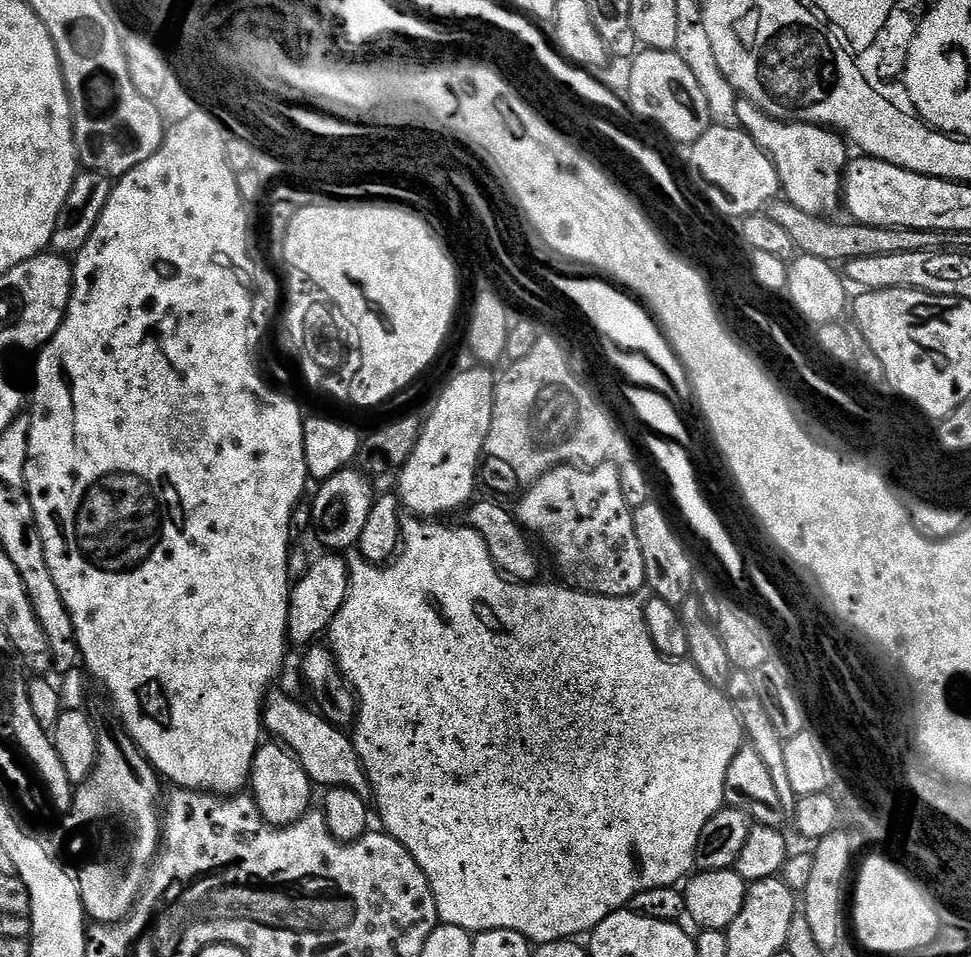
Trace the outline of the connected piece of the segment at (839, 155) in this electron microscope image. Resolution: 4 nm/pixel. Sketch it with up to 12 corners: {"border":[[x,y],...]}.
{"border":[[737,99],[774,162],[783,199],[831,217],[849,145],[827,127]]}

